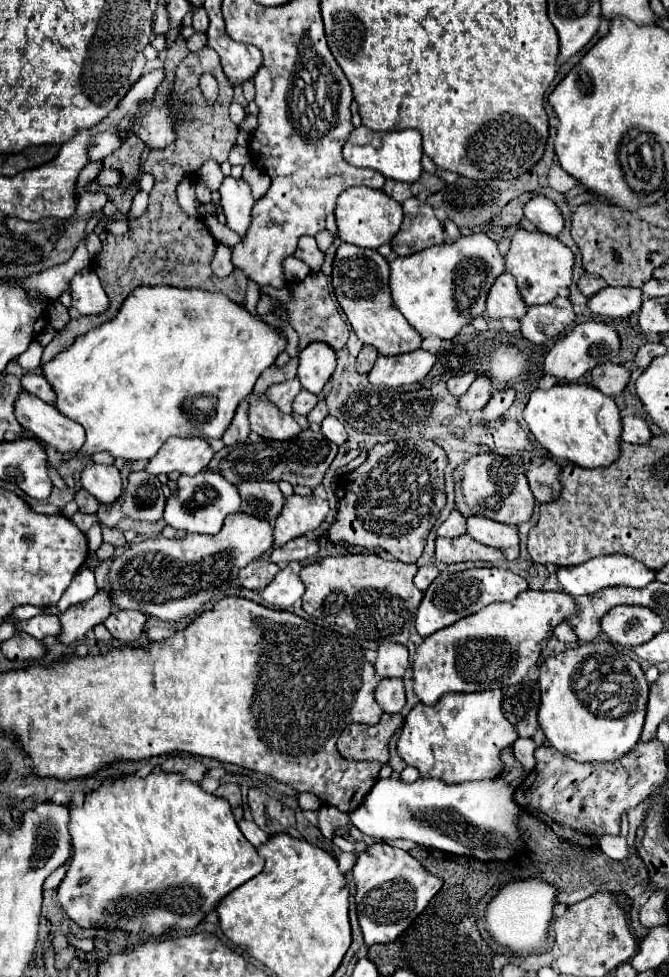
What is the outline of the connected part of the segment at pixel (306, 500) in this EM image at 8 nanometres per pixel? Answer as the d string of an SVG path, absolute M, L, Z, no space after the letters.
M315 495L287 497L285 507L273 525L273 545L281 547L299 535L315 531L323 523L327 513L329 513L327 499Z

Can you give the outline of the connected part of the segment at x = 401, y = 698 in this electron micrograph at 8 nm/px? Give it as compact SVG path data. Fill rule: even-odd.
M381 679L375 691L375 699L385 713L401 713L405 707L405 689L401 679Z

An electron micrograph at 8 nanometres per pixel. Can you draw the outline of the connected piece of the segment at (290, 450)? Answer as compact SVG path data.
M311 429L303 431L293 441L267 441L257 433L251 433L247 441L217 451L207 469L221 471L221 475L233 485L239 481L289 481L293 485L317 487L335 455L337 445L327 441L323 433L315 433Z

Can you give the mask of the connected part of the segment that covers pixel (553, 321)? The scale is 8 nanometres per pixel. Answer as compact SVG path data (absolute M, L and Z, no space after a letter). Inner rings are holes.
M555 297L547 305L529 307L527 315L521 319L521 333L531 343L545 343L561 335L575 321L573 305L565 297Z

